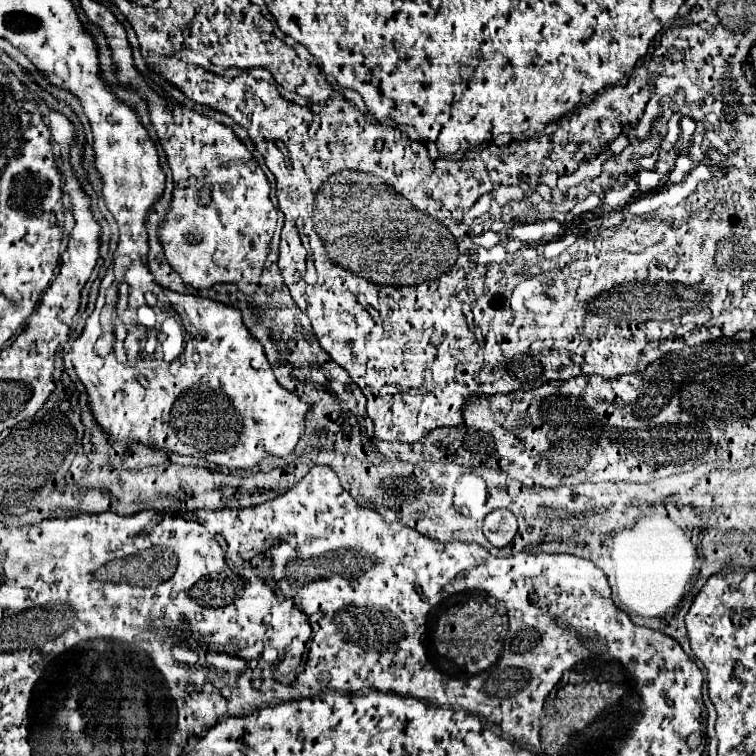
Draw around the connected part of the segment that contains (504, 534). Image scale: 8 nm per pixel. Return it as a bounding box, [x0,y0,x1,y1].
[483,509,517,549]

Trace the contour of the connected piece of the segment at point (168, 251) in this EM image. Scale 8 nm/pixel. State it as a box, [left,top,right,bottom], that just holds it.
[157,107,277,289]

